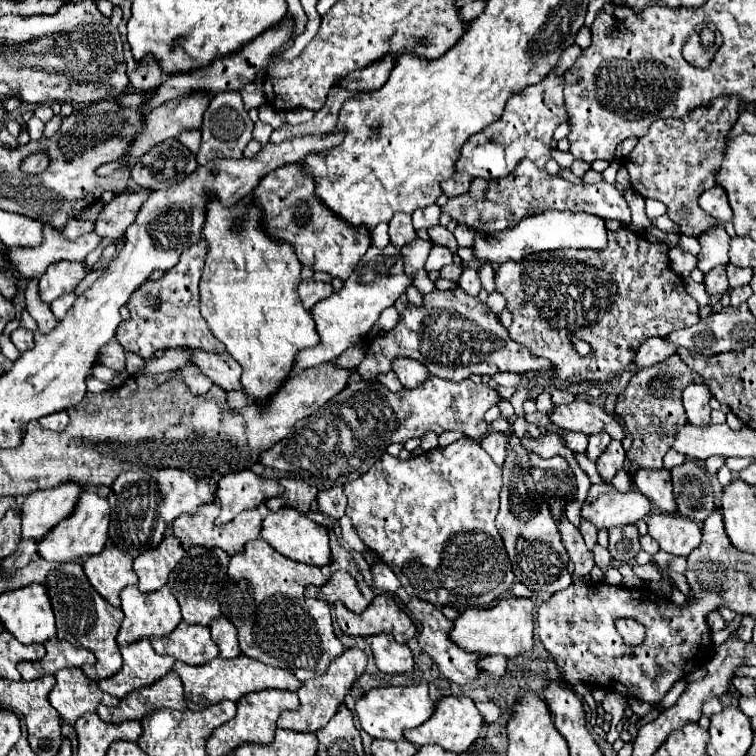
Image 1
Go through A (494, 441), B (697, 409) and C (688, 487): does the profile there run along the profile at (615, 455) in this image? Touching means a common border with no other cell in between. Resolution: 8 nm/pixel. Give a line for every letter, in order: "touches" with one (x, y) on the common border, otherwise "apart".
A: apart
B: apart
C: apart

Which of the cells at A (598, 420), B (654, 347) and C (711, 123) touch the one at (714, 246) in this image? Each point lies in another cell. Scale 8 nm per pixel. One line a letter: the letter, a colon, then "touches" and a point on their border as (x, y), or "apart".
A: apart
B: apart
C: touches (707, 229)

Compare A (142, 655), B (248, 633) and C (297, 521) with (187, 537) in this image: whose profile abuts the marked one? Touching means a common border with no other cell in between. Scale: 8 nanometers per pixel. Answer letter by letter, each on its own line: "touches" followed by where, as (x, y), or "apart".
A: apart
B: touches (244, 546)
C: touches (260, 528)

